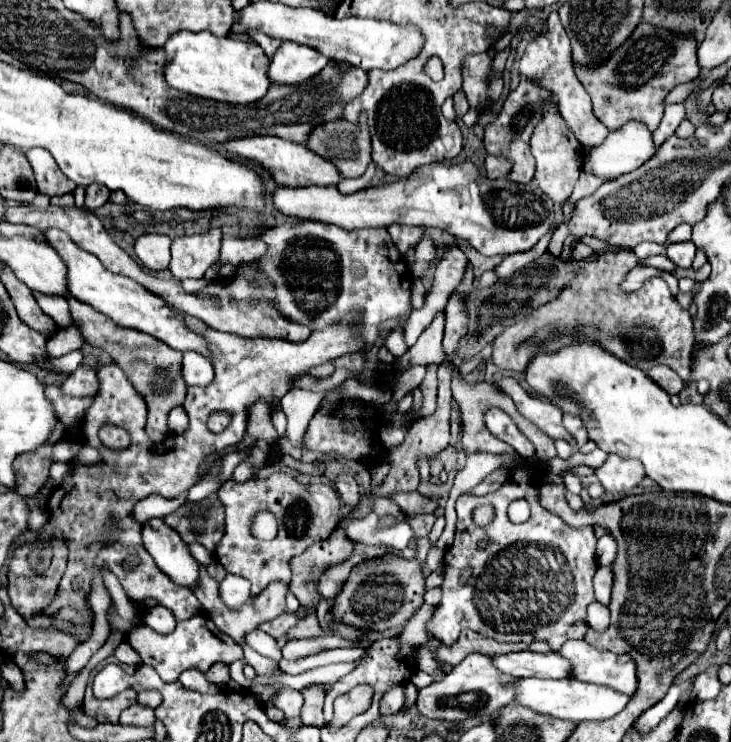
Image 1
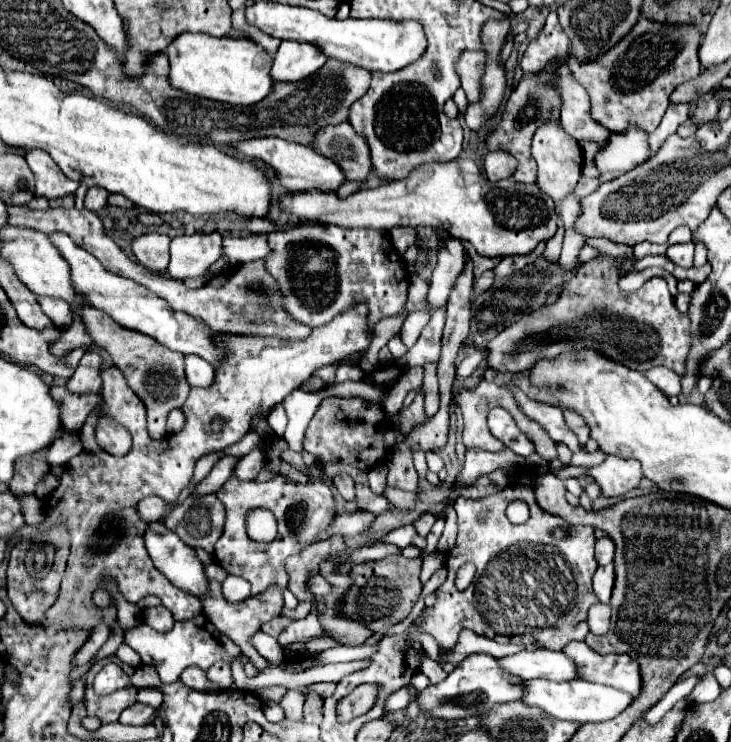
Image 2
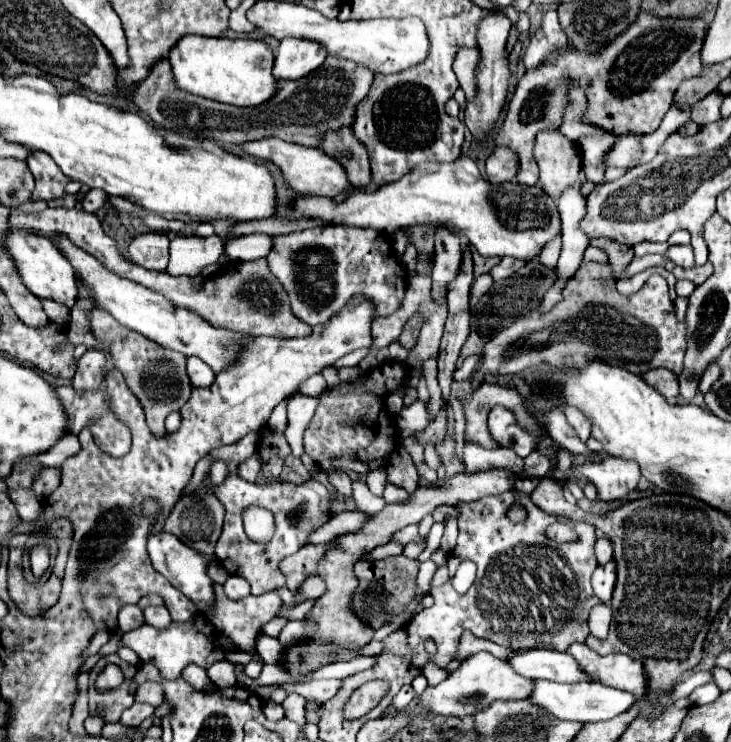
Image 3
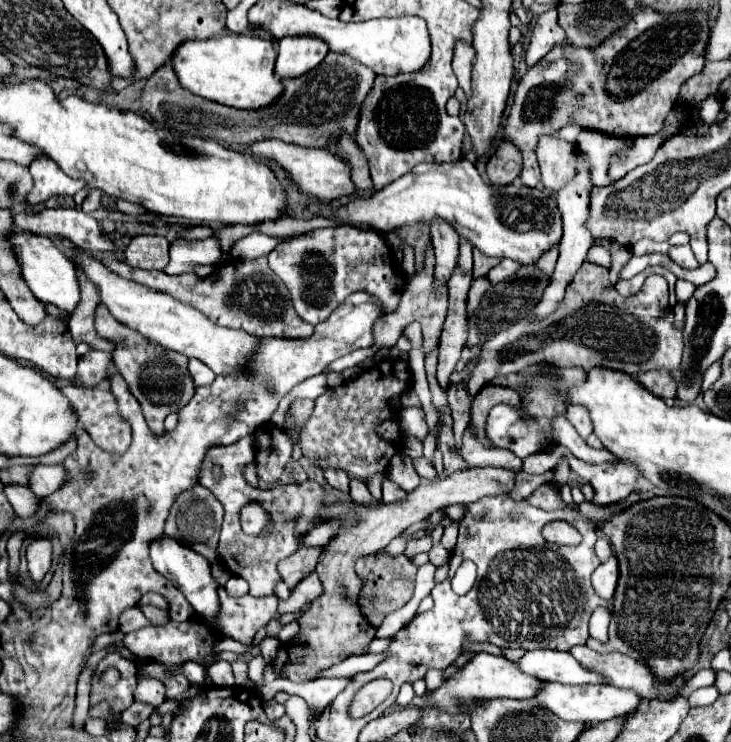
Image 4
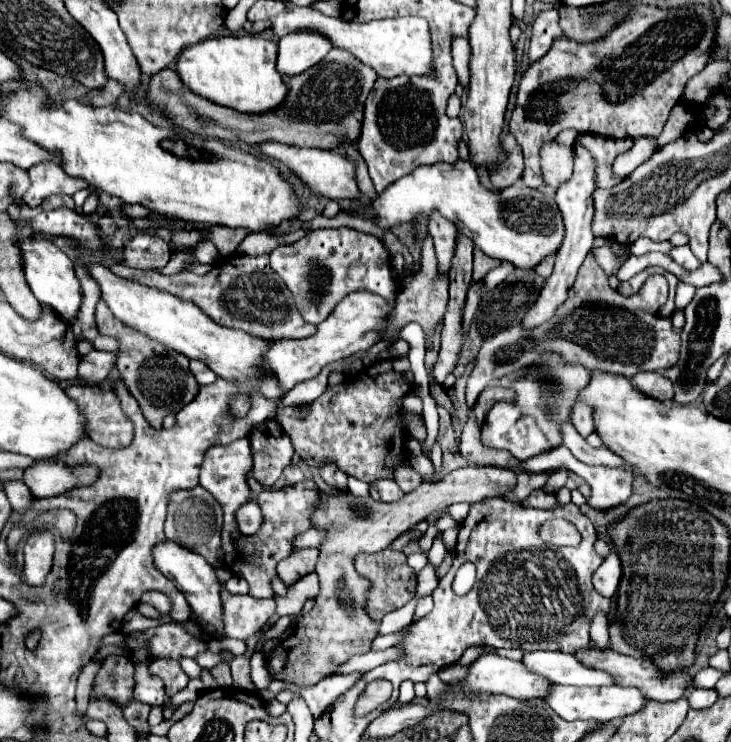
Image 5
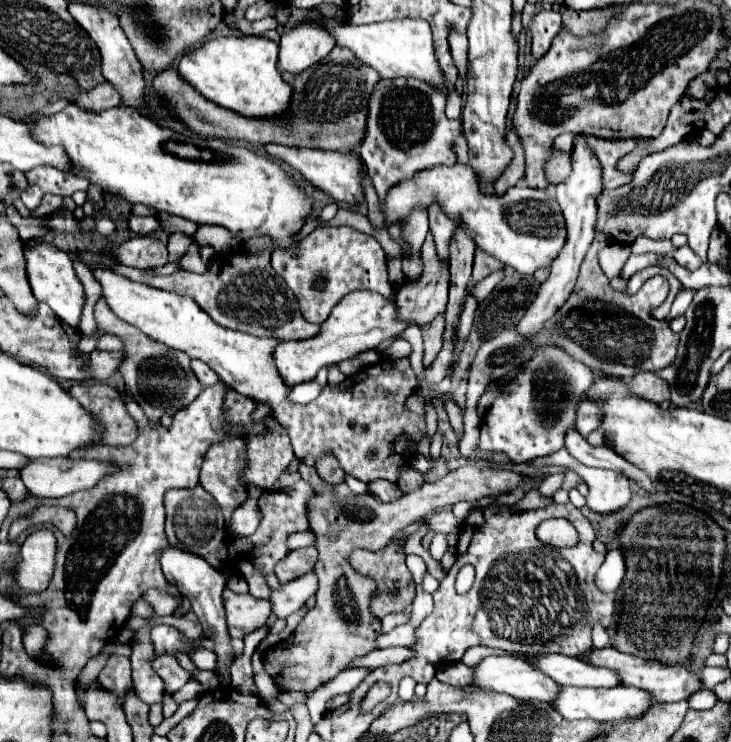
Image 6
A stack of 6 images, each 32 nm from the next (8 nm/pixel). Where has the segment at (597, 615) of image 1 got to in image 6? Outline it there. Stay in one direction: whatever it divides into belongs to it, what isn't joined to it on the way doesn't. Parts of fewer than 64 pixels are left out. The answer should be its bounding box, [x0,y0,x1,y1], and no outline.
[592,624,610,648]

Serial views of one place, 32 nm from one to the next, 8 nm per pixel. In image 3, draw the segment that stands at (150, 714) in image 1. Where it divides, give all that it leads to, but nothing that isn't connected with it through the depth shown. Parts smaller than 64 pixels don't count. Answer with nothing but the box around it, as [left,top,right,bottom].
[120,702,154,726]

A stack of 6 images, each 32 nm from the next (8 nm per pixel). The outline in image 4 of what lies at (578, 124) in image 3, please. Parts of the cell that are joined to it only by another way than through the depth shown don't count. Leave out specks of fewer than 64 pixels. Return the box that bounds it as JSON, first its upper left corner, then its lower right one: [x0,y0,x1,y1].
[558,124,588,144]

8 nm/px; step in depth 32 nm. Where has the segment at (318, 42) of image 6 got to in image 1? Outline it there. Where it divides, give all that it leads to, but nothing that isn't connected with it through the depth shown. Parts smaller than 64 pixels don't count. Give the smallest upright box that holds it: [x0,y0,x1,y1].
[268,42,328,84]

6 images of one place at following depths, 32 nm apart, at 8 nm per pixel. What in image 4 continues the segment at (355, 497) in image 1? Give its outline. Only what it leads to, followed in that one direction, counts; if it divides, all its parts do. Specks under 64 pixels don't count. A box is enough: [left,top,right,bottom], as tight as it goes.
[324,468,350,494]

